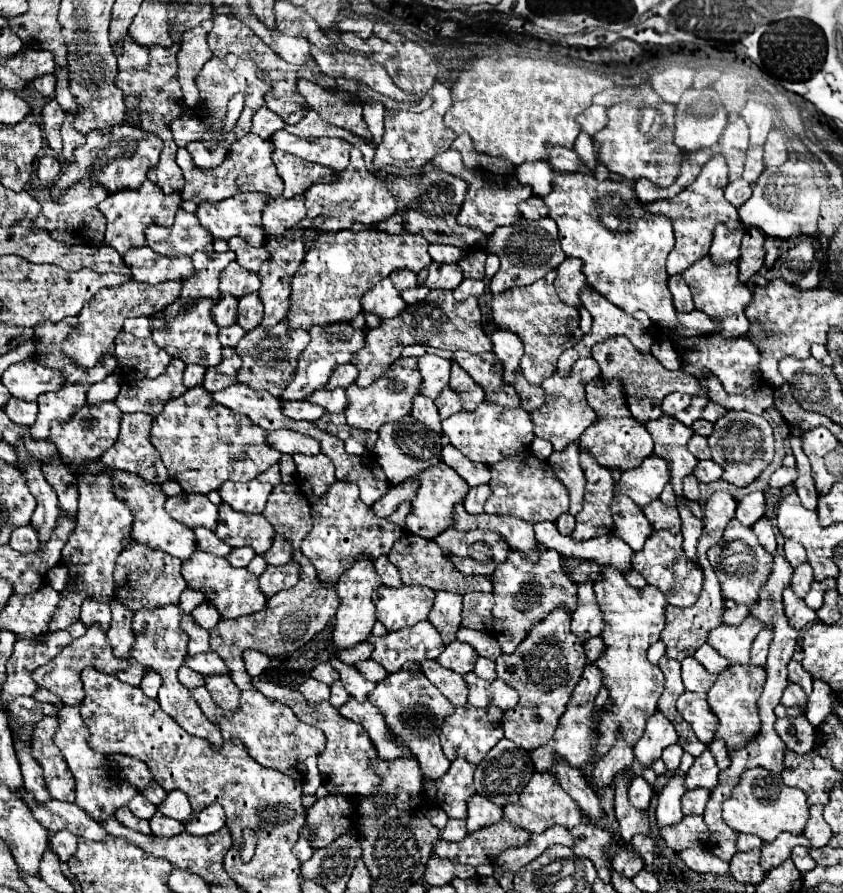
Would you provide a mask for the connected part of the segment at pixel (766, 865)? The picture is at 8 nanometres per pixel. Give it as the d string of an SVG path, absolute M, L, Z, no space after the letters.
M781 833L775 841L765 843L763 845L763 853L761 853L761 867L767 873L769 869L781 865L785 859L789 859L791 849L795 845L805 845L809 847L809 841L803 835L791 835L791 833Z

